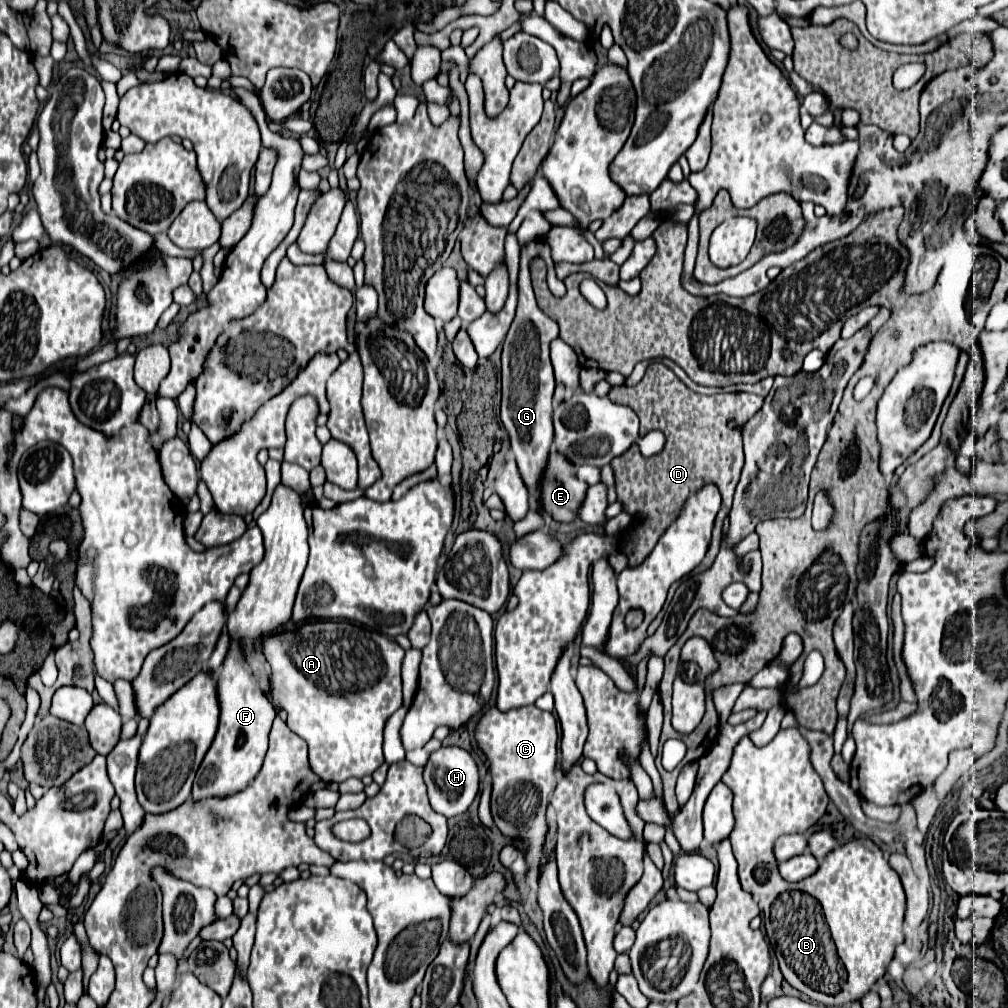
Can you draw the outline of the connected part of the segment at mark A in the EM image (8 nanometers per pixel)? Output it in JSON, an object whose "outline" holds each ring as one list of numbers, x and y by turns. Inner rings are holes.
{"outline":[[312,622,312,624,302,624,296,626,292,630,284,630,280,634,274,636,266,636,262,638,262,652,270,664,272,670,272,694,266,692,266,696,270,698,270,702,274,704,274,708,284,708,288,712,288,726,294,734,298,734,302,740,306,740,308,744,308,758,310,758,310,768,324,780,324,782,344,782,348,778,362,778,366,774,374,774,374,770,378,770,384,764,384,756,382,756,382,730,386,724,386,718,390,714,394,714,394,710,398,710,398,706,402,706,402,660,404,660,404,650,398,646,398,642,394,642,388,636,382,636,374,630,366,630,360,628,356,622]]}

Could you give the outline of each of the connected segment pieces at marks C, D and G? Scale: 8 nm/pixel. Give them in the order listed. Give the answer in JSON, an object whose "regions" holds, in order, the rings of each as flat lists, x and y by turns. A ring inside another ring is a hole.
{"regions":[[[524,706,510,712,500,712,498,708,488,708,478,720,476,738,480,750,486,754,488,764,492,760,492,816,494,824,502,834,510,838,522,838,528,842,526,864,536,870,544,862,544,842,546,842,546,806,548,796,556,788,556,720,550,712,538,710,536,706],[490,714,502,714,490,726]],[[650,364,646,376,636,384,636,388,614,388,608,398,616,404,630,406,638,414,640,436,658,428,666,434,666,446,660,454,644,458,638,444,634,444,626,450,626,454,612,462,618,500,624,504,624,510,628,510,634,518,640,512,646,514,644,522,636,520,634,528,626,530,620,538,620,548,630,558,628,566,638,566,650,554,664,530,676,520,690,494,696,494,706,484,714,484,722,494,722,508,714,522,710,554,706,554,702,562,702,568,710,568,720,550,722,520,730,512,732,494,742,470,742,438,728,436,728,420,734,418,738,424,744,424,762,408,764,398,754,394,702,396,688,390,670,368,662,368,660,364]],[[514,318,510,336,502,350,502,408,500,418,506,426,516,454,520,474,530,490,530,500,536,506,538,480,546,466,550,444,554,438,552,426,552,394,554,394,554,372,550,364,550,342,558,338,558,324,554,320,532,320,536,328,528,328,526,320],[536,370,536,372,530,372]]]}

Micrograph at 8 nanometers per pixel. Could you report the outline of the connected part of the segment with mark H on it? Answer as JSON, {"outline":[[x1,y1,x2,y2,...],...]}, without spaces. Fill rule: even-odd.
{"outline":[[442,746,438,752,434,752,424,766,424,780,428,784,428,798,434,810,444,814,446,818,460,816,468,812,474,798,480,792,480,774,478,764,472,758,472,754,458,746]]}

